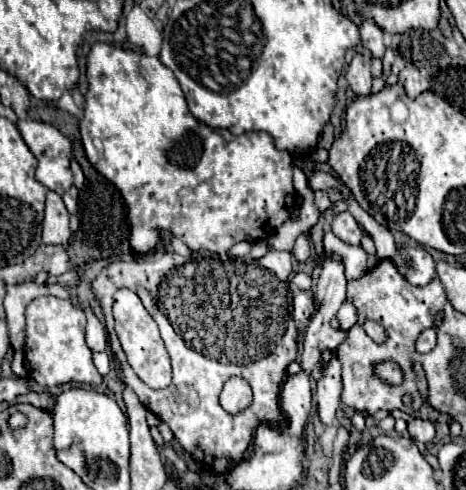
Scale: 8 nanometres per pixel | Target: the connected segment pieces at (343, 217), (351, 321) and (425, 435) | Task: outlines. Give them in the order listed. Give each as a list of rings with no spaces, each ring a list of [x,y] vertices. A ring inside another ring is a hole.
[[[342,211],[338,215],[334,215],[334,221],[332,221],[332,231],[346,243],[360,243],[362,239],[362,229],[358,227],[356,219],[348,213],[348,211]]]
[[[344,303],[338,310],[336,318],[340,323],[340,329],[348,331],[352,325],[356,325],[356,309],[352,307],[352,303]]]
[[[412,419],[408,421],[408,433],[414,441],[420,441],[420,443],[428,443],[434,439],[434,425],[432,421],[424,421],[424,419]]]

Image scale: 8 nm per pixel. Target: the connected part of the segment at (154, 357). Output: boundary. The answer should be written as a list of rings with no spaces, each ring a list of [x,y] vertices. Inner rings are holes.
[[[121,288],[116,291],[113,297],[113,316],[115,319],[115,330],[121,346],[126,354],[127,361],[142,381],[154,389],[164,389],[172,381],[172,367],[170,367],[170,357],[168,351],[164,349],[164,343],[160,341],[158,325],[154,319],[148,319],[146,311],[146,321],[144,321],[144,305],[140,297],[127,288]],[[138,303],[138,307],[134,305]],[[142,307],[142,309],[140,309]],[[142,313],[142,319],[140,319]]]

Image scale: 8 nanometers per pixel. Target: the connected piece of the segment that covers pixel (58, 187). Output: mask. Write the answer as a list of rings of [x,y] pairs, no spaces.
[[[34,119],[18,121],[16,127],[38,161],[36,181],[40,181],[46,189],[64,195],[74,183],[70,169],[72,159],[70,139],[64,137],[56,127]]]

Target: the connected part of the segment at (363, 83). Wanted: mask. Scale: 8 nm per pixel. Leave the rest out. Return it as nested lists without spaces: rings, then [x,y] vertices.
[[[354,55],[352,63],[348,65],[346,79],[348,79],[350,89],[352,89],[356,95],[362,95],[362,97],[370,95],[372,75],[370,75],[370,69],[368,69],[368,65],[364,63],[364,57],[362,57],[362,55]]]

